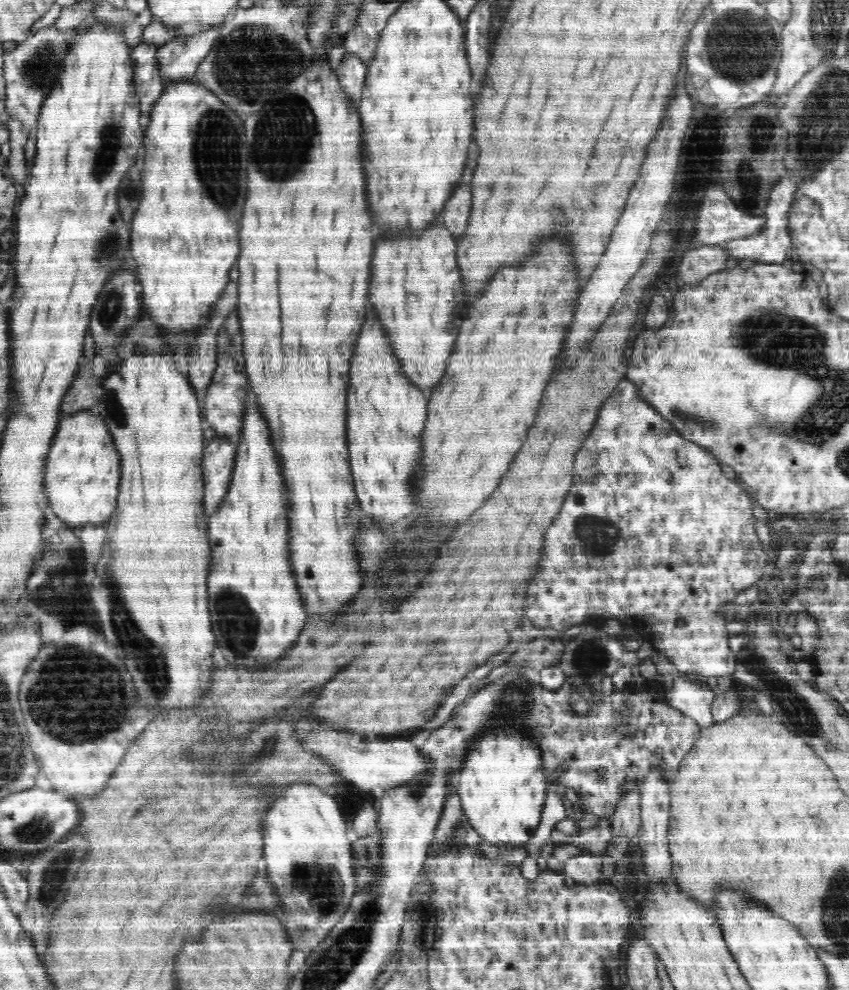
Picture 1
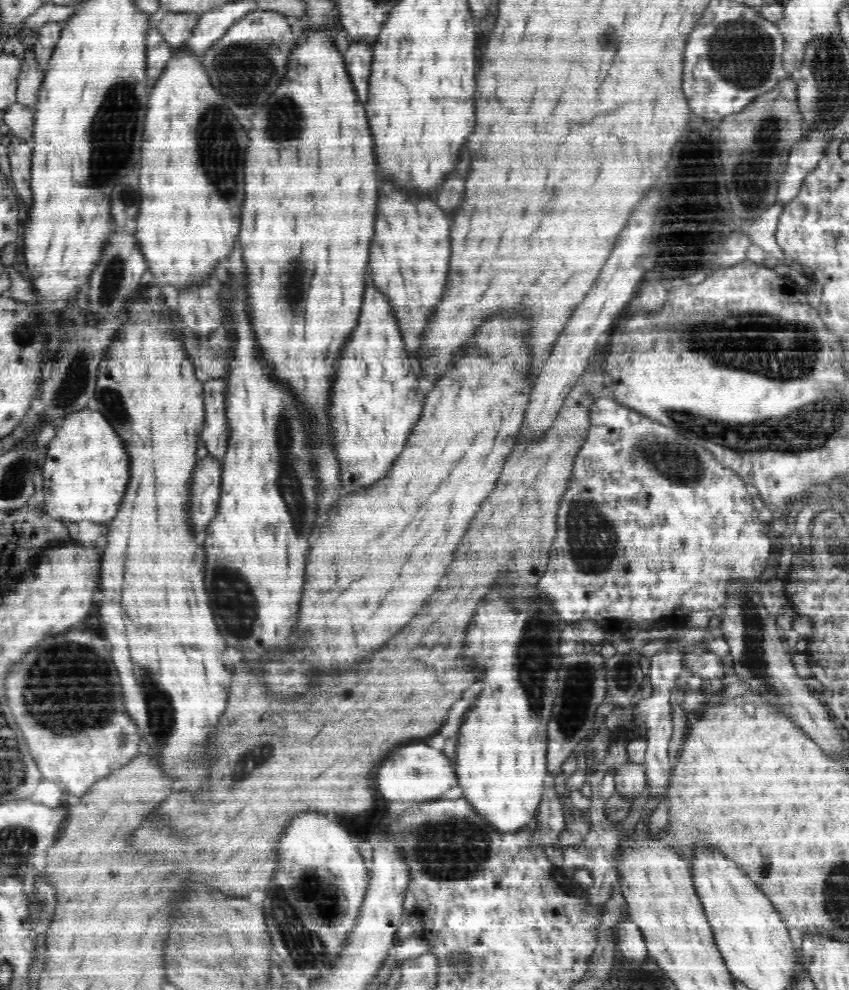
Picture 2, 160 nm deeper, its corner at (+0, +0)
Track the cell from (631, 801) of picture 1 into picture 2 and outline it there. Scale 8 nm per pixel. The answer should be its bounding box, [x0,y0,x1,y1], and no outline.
[614,761,647,800]

